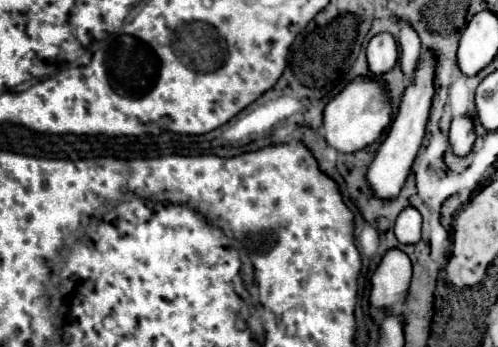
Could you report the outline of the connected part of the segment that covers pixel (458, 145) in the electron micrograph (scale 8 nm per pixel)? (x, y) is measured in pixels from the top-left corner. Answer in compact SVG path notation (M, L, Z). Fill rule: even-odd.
M469 117L463 119L453 119L451 131L449 131L449 143L455 155L463 157L473 149L475 143L475 131L473 131L473 121Z

